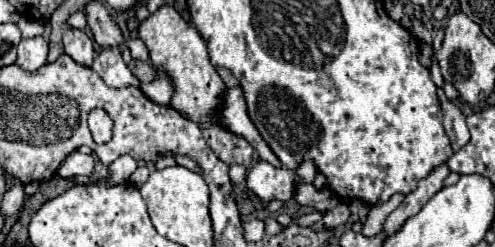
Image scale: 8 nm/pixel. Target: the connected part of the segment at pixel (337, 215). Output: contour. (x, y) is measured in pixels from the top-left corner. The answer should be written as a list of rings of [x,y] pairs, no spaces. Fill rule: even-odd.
[[[339,203],[335,209],[329,209],[321,221],[313,223],[313,231],[323,231],[323,229],[335,229],[339,225],[345,225],[349,219],[349,207],[345,203]]]

